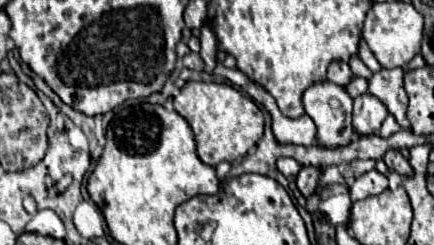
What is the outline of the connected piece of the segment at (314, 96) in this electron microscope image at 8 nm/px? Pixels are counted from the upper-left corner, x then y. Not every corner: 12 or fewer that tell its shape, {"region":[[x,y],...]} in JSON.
{"region":[[322,82],[304,92],[316,144],[348,146],[354,138],[352,98]]}

